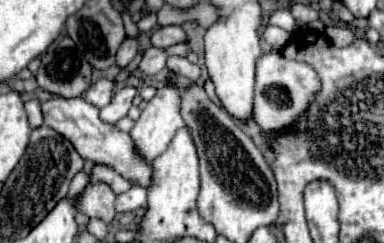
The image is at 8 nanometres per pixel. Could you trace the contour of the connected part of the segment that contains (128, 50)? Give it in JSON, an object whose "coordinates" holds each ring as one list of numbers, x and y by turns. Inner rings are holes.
{"coordinates":[[126,39,116,53,116,65,126,67,136,57,136,53,138,53,138,41,136,39]]}

